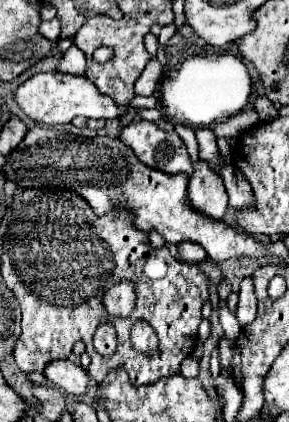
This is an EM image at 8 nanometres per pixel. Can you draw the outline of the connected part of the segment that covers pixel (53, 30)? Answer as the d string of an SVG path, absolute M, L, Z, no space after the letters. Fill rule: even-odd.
M53 18L53 20L49 20L49 22L41 22L39 32L41 32L45 38L49 38L51 42L59 42L59 36L61 36L61 32L59 32L59 20Z

